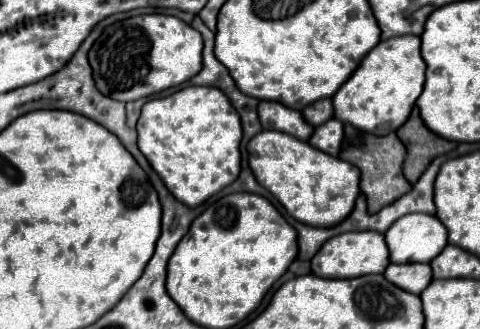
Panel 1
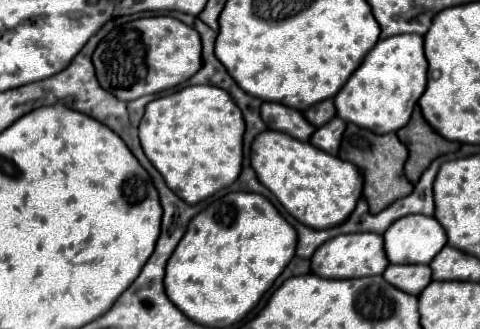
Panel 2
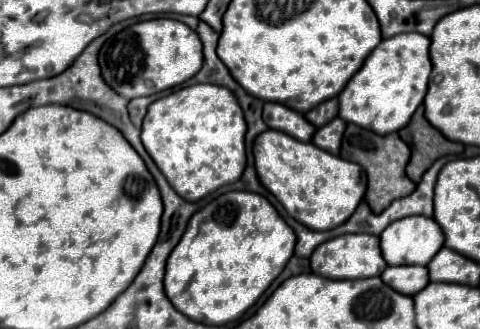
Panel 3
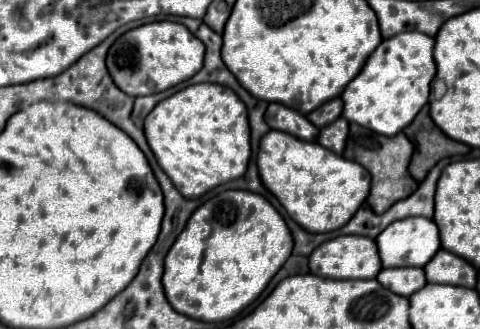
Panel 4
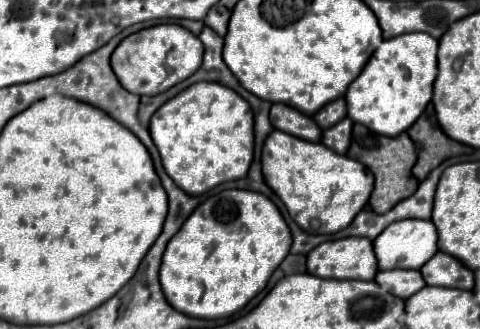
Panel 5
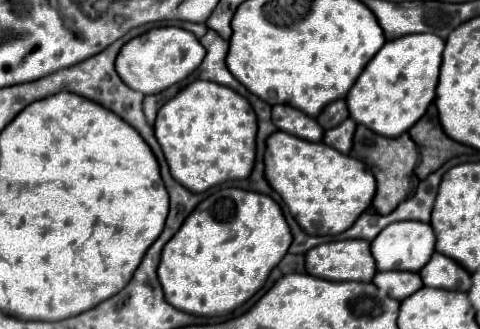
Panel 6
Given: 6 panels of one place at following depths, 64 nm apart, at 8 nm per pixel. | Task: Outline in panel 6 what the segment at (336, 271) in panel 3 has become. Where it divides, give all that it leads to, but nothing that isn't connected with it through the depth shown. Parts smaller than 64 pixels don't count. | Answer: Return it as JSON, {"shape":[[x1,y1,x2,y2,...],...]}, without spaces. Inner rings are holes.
{"shape":[[340,240,306,252,306,272,336,282,372,282,376,264,366,240]]}

